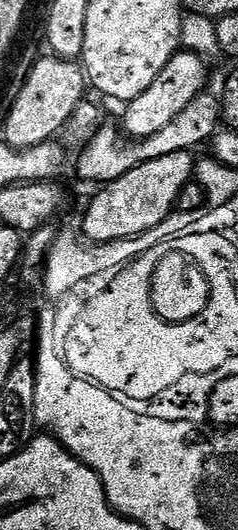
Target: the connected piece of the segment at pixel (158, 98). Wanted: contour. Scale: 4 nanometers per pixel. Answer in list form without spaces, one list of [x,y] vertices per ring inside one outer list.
[[[180,51],[173,59],[169,59],[169,63],[165,63],[165,71],[153,79],[153,87],[137,95],[137,99],[126,102],[124,109],[127,110],[123,113],[122,125],[126,136],[142,139],[157,135],[161,127],[169,127],[169,123],[173,123],[173,119],[177,119],[177,115],[181,115],[181,111],[185,111],[185,107],[189,107],[189,103],[193,103],[193,99],[197,99],[197,95],[208,88],[206,64],[208,62],[202,56],[186,51]]]

